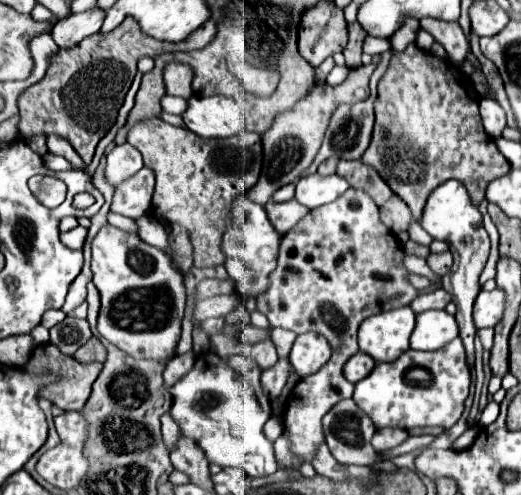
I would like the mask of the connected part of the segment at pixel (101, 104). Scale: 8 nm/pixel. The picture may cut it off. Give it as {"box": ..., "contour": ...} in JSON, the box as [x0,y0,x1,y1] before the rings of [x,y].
{"box":[19,18,217,164],"contour":[[[127,18],[115,32],[103,34],[97,32],[85,38],[81,44],[69,50],[59,50],[51,58],[51,66],[41,82],[27,88],[19,98],[19,134],[31,138],[35,134],[57,134],[71,142],[75,152],[83,158],[85,164],[91,162],[97,142],[107,134],[107,130],[115,124],[117,110],[121,108],[125,94],[135,78],[137,60],[143,56],[155,58],[163,52],[189,52],[197,48],[205,48],[217,34],[215,20],[207,20],[199,26],[191,38],[171,44],[163,40],[155,40],[143,32],[139,32],[139,24]]]}

